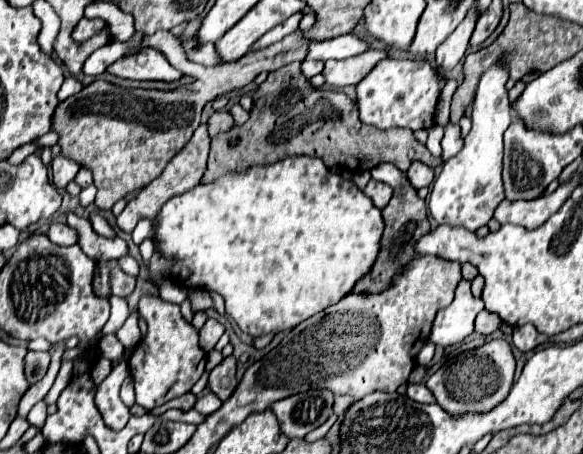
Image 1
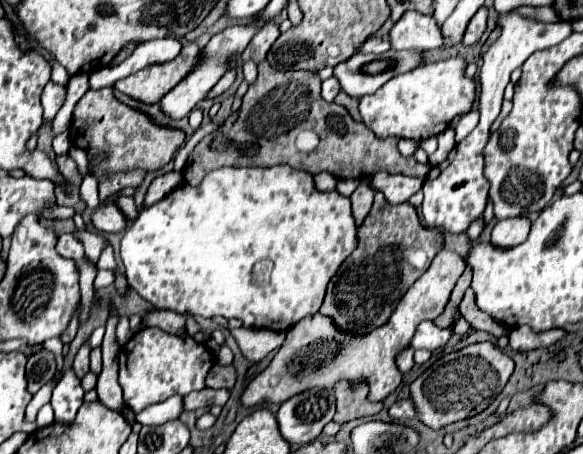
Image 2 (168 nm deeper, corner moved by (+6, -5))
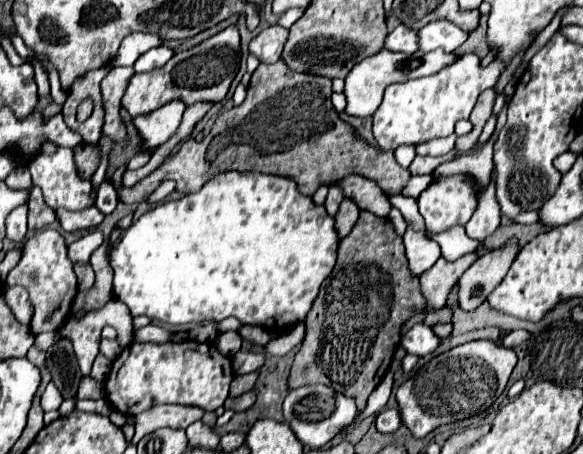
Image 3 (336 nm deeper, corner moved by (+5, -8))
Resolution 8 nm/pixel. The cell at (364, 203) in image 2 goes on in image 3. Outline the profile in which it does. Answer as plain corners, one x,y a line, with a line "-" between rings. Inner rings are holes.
344,198
340,204
340,210
336,214
336,228
340,232
340,238
344,238
354,228
358,216
360,216
358,204
352,198

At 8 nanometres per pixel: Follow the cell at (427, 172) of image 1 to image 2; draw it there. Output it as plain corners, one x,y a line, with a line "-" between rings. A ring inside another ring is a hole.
373,173
369,175
371,189
385,195
391,203
405,203
413,193
417,193
423,185
423,179
413,179
405,175
391,175
391,173

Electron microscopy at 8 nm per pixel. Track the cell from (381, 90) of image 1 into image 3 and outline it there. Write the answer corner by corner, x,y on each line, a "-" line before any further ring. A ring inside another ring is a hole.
462,54
456,62
428,78
416,78
402,84
392,84
384,90
382,104
372,116
372,132
382,150
396,150
402,144
422,144
434,138
450,136
458,120
466,120
486,88
492,88
504,70
504,64
492,60
486,68
480,66
476,54

